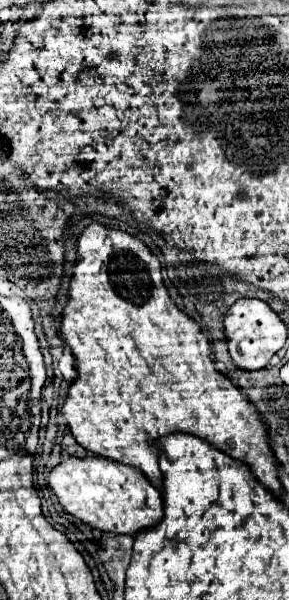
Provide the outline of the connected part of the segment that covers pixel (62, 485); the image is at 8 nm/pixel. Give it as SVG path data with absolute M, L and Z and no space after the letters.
M63 455L61 465L49 473L49 487L59 505L91 529L115 535L135 535L155 527L163 519L161 493L149 483L149 479L137 467L103 457L89 455L85 459L77 459Z

